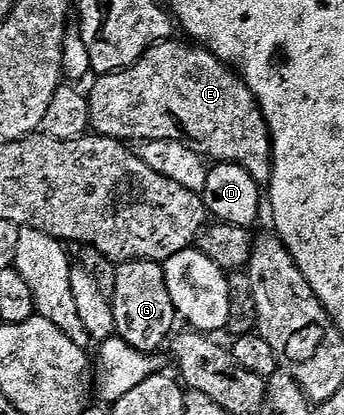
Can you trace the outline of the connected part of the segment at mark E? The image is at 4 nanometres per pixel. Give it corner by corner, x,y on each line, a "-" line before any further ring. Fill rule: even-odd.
175,38
165,39
162,43
155,43
152,48
141,57
138,62
129,67
124,67
120,71
113,71
110,75
101,75
95,81
92,91
88,95
88,108
90,109
91,130
97,135
104,135
108,139
118,139
121,141
132,141
128,139
162,140
184,143
189,149
194,150
200,156
207,157
209,160
219,163
236,163
242,169
248,171
250,177
259,185
267,185
272,181
272,132
268,129
268,123
260,112
260,105
252,95
251,89
240,78
233,68
229,67
224,60
213,55
207,47
193,45
191,42
176,43

